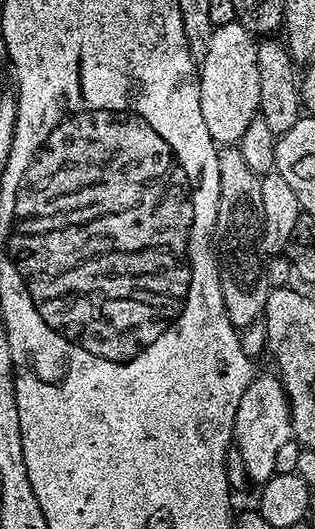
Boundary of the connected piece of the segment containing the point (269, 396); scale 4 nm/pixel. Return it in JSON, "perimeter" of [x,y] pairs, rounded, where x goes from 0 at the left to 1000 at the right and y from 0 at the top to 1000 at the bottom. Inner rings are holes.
{"perimeter":[[[813,707],[794,718],[778,743],[759,749],[759,764],[740,779],[746,786],[746,820],[740,843],[762,853],[787,907],[800,915],[832,917],[873,900],[879,887],[879,854],[905,834],[930,828],[924,813],[924,756],[898,732],[883,707]]]}

